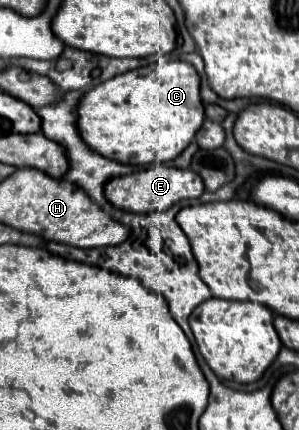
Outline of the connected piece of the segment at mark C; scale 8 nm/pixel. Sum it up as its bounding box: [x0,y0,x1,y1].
[77,59,205,165]

